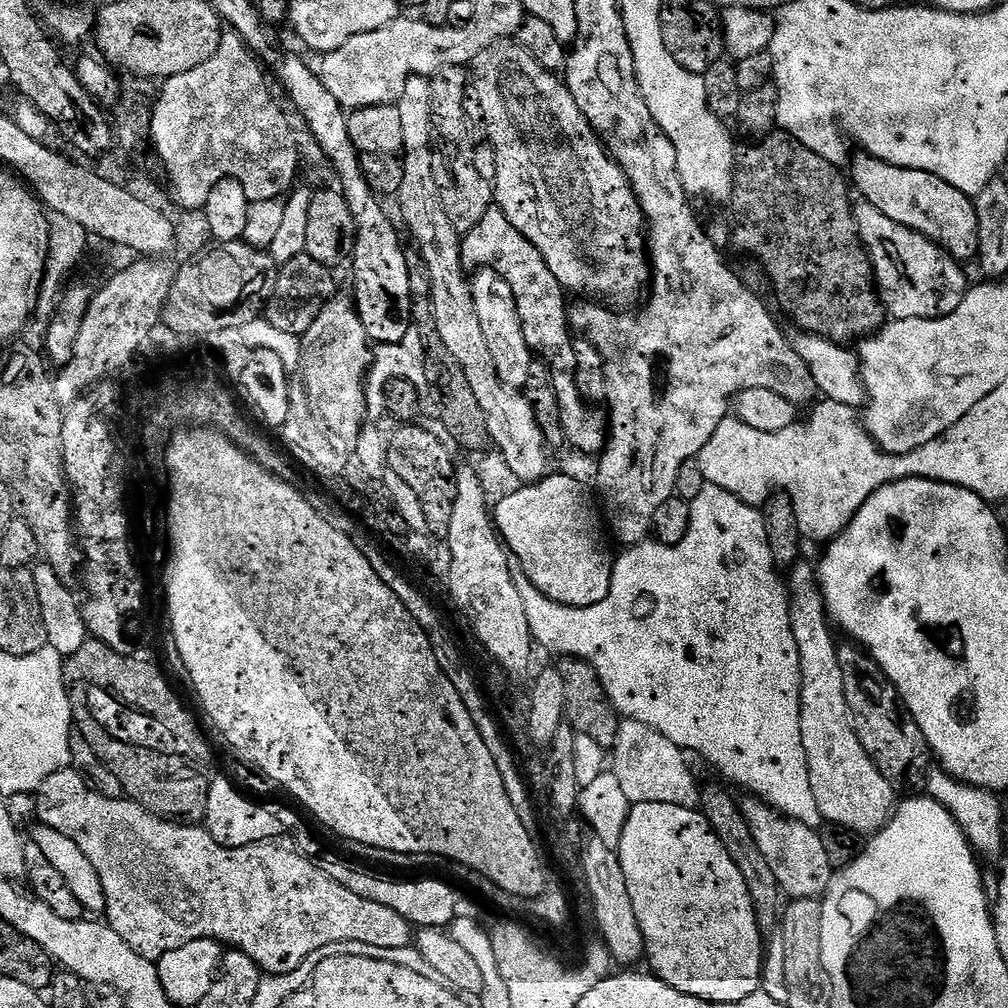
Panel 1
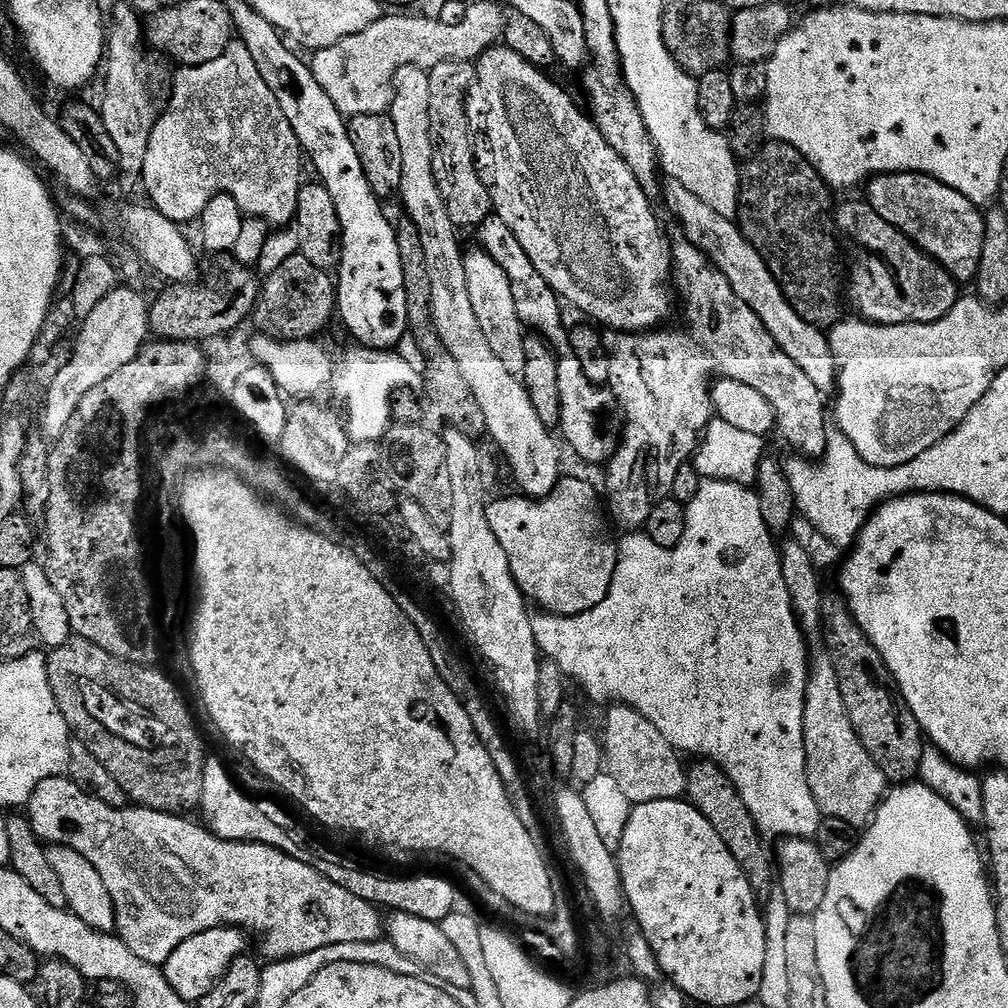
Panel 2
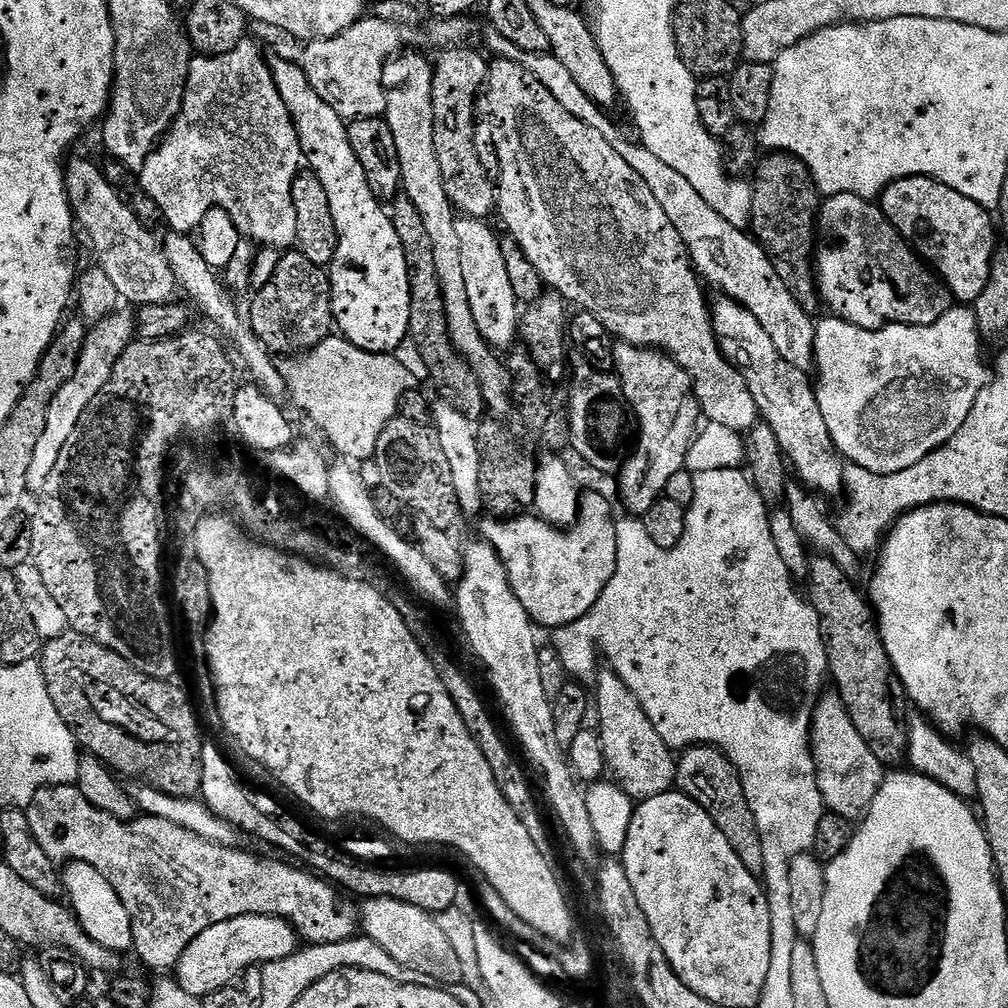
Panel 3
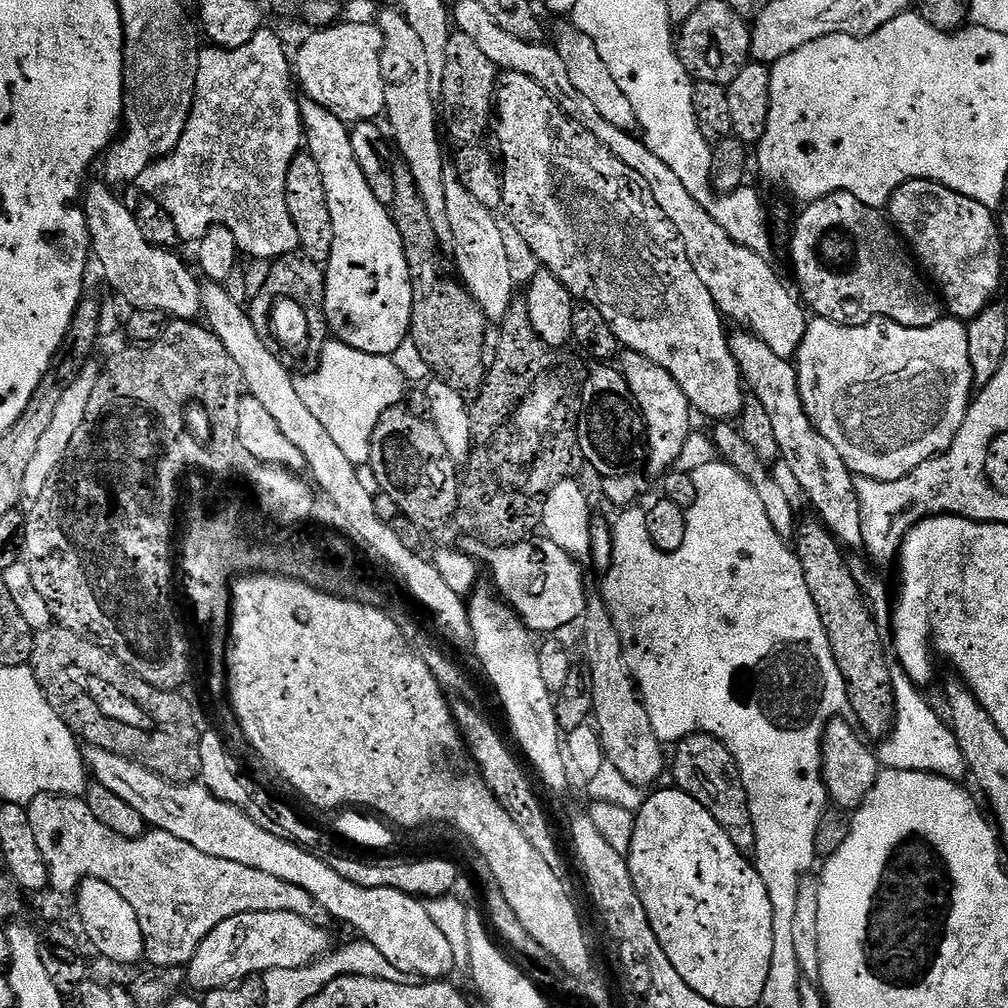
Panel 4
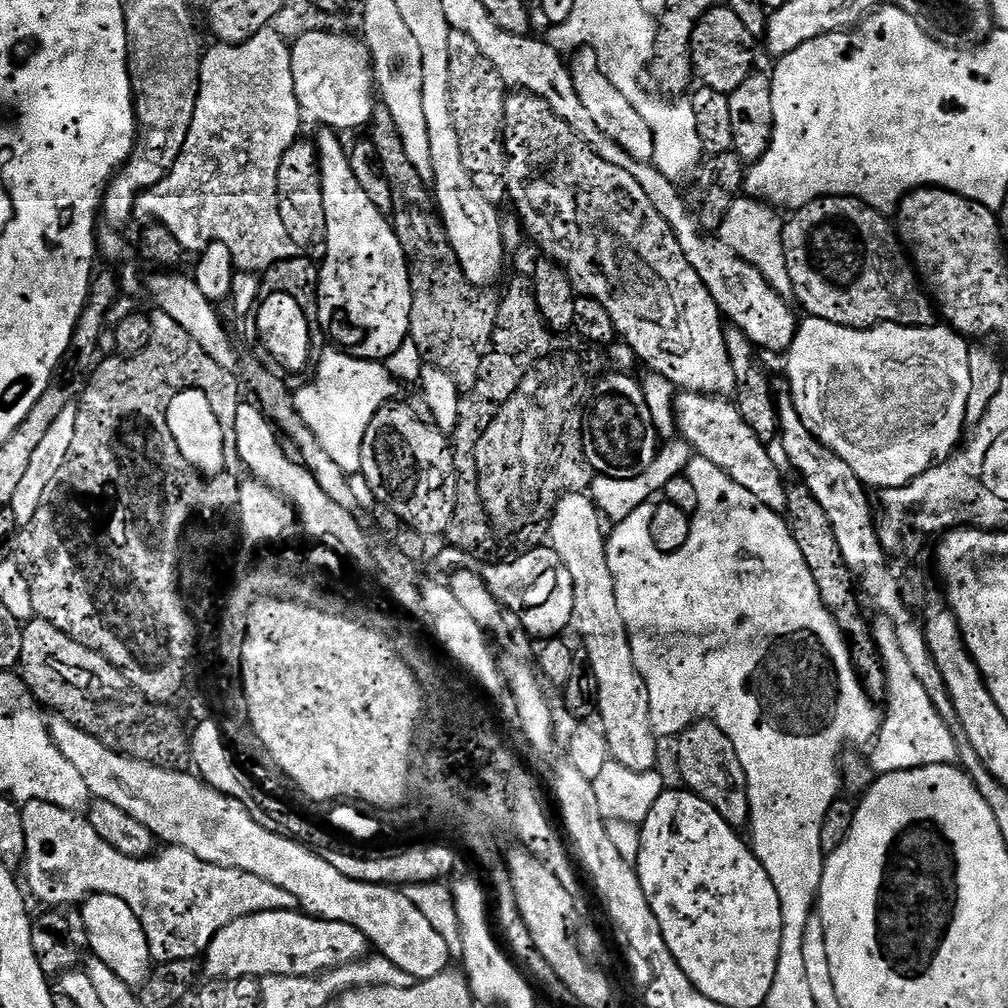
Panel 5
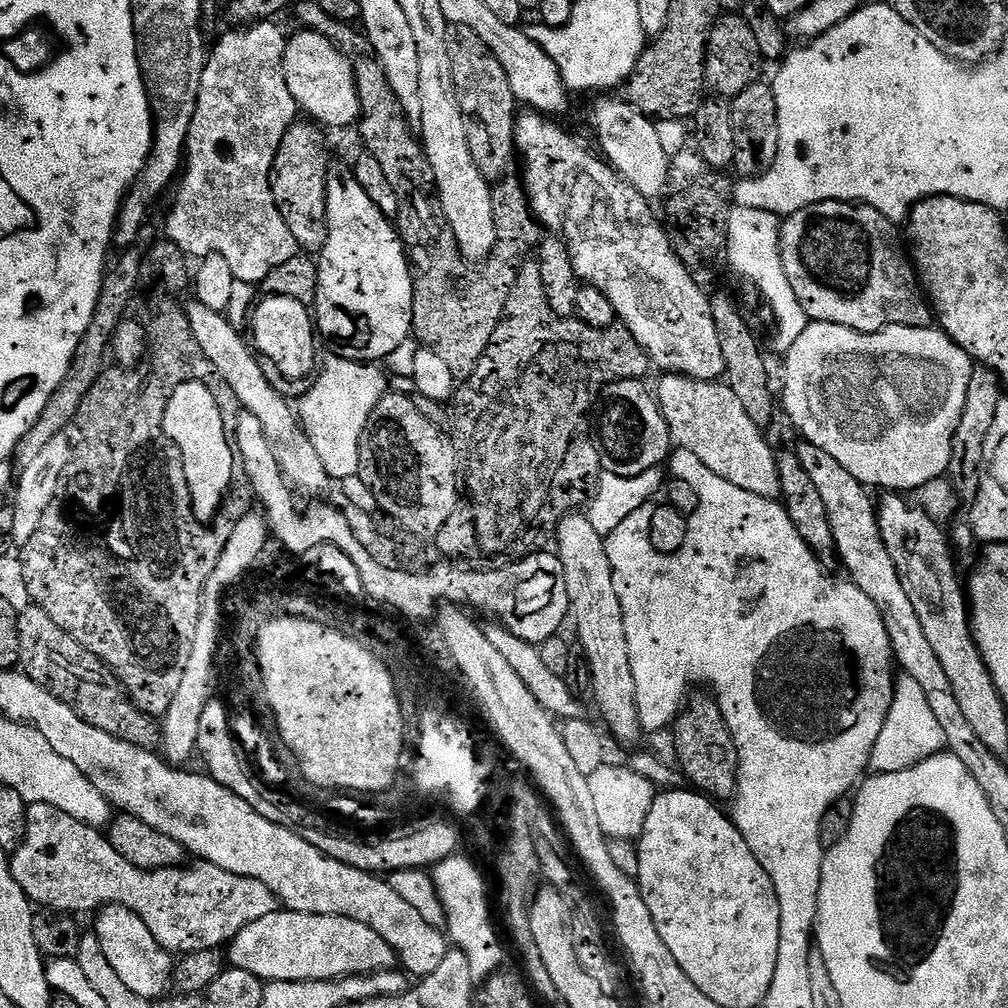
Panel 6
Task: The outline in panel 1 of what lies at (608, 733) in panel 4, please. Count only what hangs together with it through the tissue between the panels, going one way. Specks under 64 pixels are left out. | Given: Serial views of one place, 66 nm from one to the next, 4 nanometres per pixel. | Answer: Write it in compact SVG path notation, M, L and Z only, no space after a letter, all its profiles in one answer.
M621 719L620 729L616 735L616 743L610 749L610 772L616 775L619 795L629 805L642 802L662 802L666 806L682 806L683 808L700 808L701 785L696 785L696 776L688 765L689 757L670 738L666 738L658 730L646 726L637 720Z

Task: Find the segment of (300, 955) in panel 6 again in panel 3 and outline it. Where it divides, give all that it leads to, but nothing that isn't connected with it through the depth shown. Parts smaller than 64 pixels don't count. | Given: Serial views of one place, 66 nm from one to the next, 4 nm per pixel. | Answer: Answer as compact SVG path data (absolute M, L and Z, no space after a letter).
M246 914L230 918L202 930L202 934L198 934L198 938L182 950L174 969L174 979L180 983L182 990L186 990L186 994L203 998L239 981L248 968L263 966L278 958L290 958L301 944L296 929L277 916Z

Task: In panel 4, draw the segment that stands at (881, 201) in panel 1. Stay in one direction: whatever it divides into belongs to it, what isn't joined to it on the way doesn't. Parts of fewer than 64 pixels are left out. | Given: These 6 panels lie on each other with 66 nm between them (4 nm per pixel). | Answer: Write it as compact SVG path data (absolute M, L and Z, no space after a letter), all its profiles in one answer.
M911 180L894 190L886 215L892 227L914 253L915 259L922 265L923 271L930 277L931 283L938 289L949 317L967 322L982 314L982 310L999 297L996 295L999 294L1000 283L1004 280L1005 241L1000 235L1000 225L993 209L933 180Z

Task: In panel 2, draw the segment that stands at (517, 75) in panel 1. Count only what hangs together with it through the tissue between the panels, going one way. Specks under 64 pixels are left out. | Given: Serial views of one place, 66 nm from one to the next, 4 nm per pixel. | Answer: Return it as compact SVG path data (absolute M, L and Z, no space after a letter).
M493 46L486 49L480 56L480 59L475 61L476 66L476 79L478 81L478 92L484 95L484 104L488 107L488 112L492 115L492 125L488 128L488 144L492 147L492 160L496 163L496 184L491 185L492 190L492 207L495 215L502 218L502 222L506 222L506 226L510 226L510 230L514 230L514 238L518 238L518 243L522 245L522 250L526 250L526 254L530 254L530 262L534 262L534 266L538 269L538 274L542 274L542 278L546 278L546 282L550 285L553 290L556 291L557 296L560 297L561 301L573 304L580 312L585 312L589 321L595 322L597 325L603 326L605 329L614 332L635 332L637 334L643 334L649 330L656 330L661 327L660 324L668 315L672 312L672 292L674 296L673 280L674 280L674 269L672 267L672 246L673 241L668 240L668 236L664 233L664 228L660 225L660 220L656 217L656 212L652 209L654 204L653 197L649 196L644 191L642 185L638 182L638 178L634 178L634 170L630 170L630 166L626 166L624 159L616 153L614 146L610 146L610 142L606 142L606 138L602 138L602 134L598 130L596 123L592 121L591 115L583 107L580 108L572 101L572 96L563 88L560 84L555 84L554 81L548 77L549 73L542 68L534 67L530 62L526 62L526 58L522 58L522 54L514 54L514 50L505 48L503 46Z

